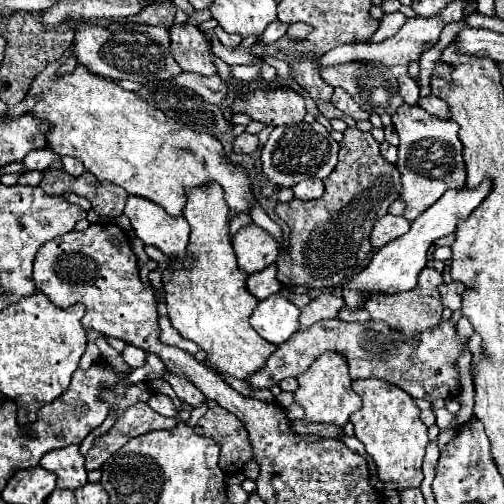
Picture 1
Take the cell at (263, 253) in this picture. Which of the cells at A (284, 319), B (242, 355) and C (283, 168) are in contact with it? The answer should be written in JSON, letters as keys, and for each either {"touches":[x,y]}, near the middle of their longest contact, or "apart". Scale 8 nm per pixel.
{"A":"apart","B":{"touches":[236,259]},"C":"apart"}

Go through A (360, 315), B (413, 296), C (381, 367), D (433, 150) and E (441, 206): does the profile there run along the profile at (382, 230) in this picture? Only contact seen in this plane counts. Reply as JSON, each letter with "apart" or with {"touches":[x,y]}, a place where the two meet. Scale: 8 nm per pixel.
{"A":"apart","B":"apart","C":"apart","D":{"touches":[406,219]},"E":{"touches":[396,237]}}

